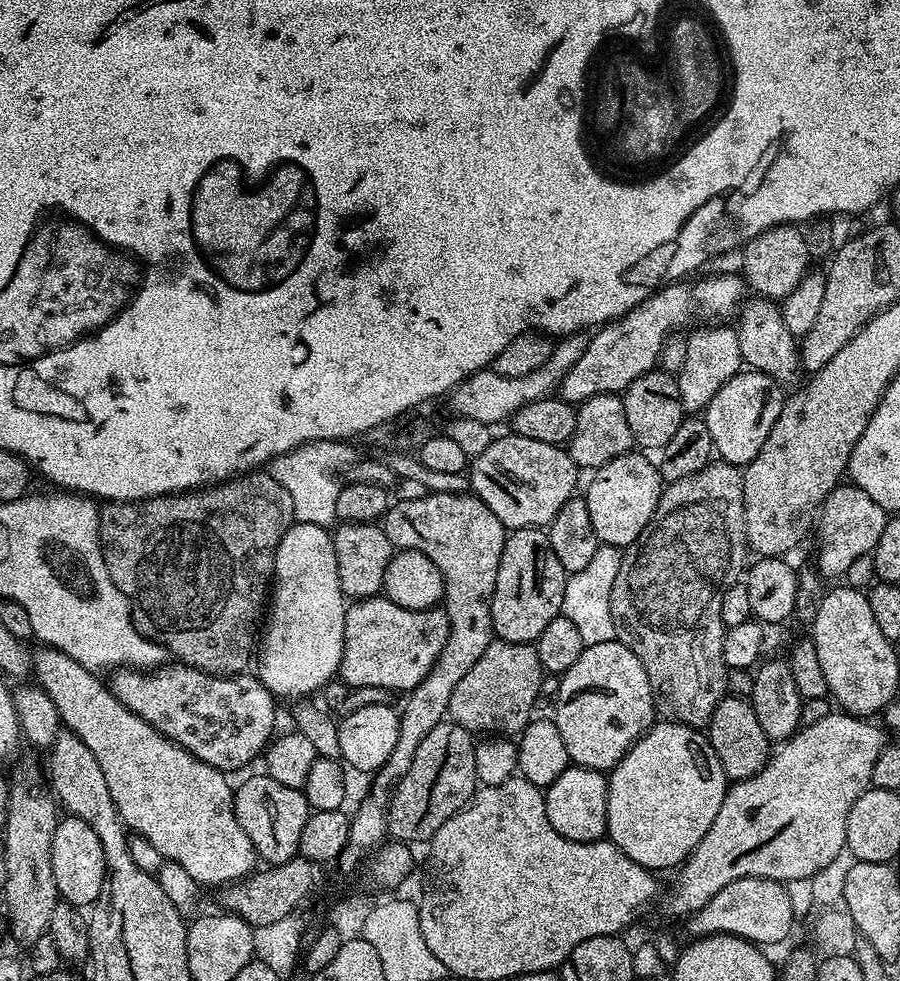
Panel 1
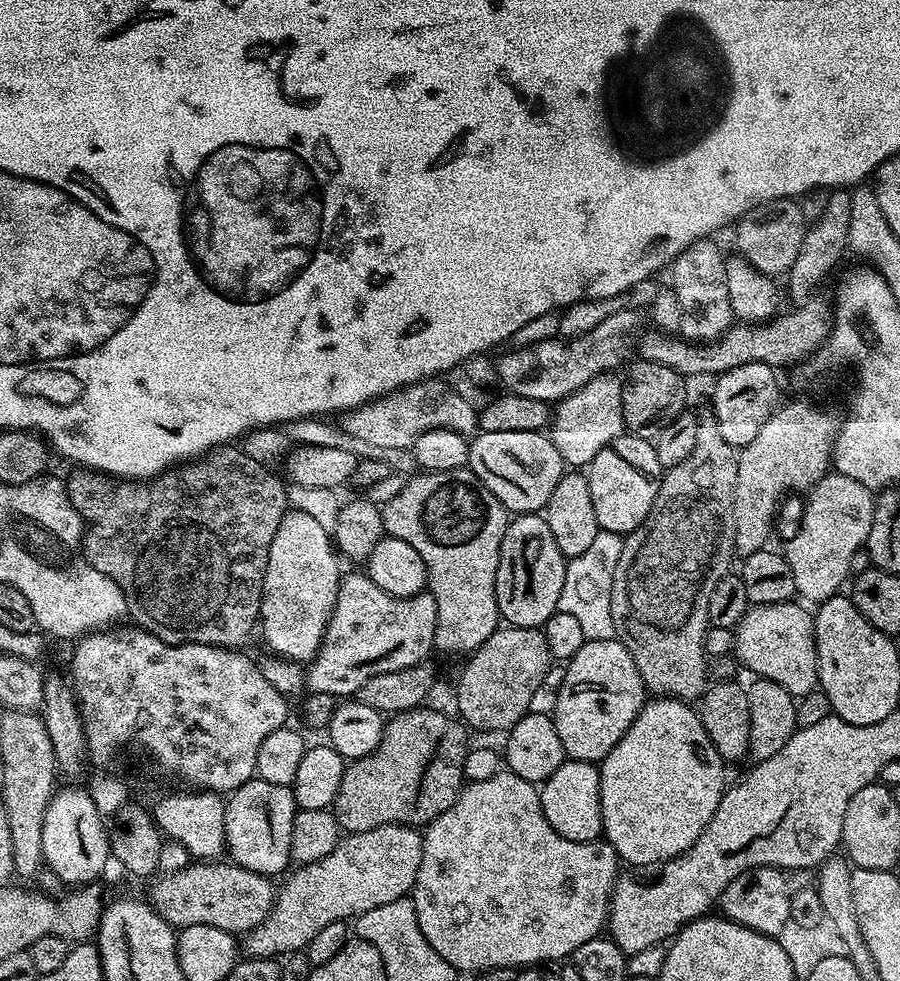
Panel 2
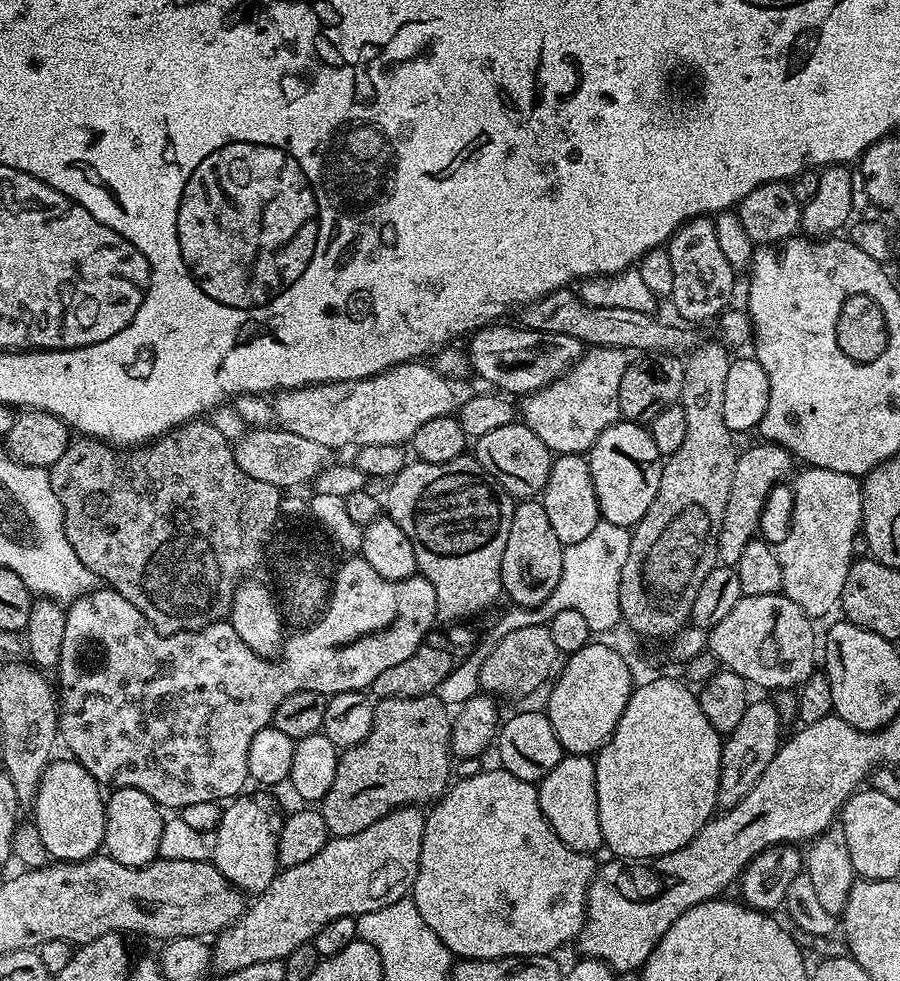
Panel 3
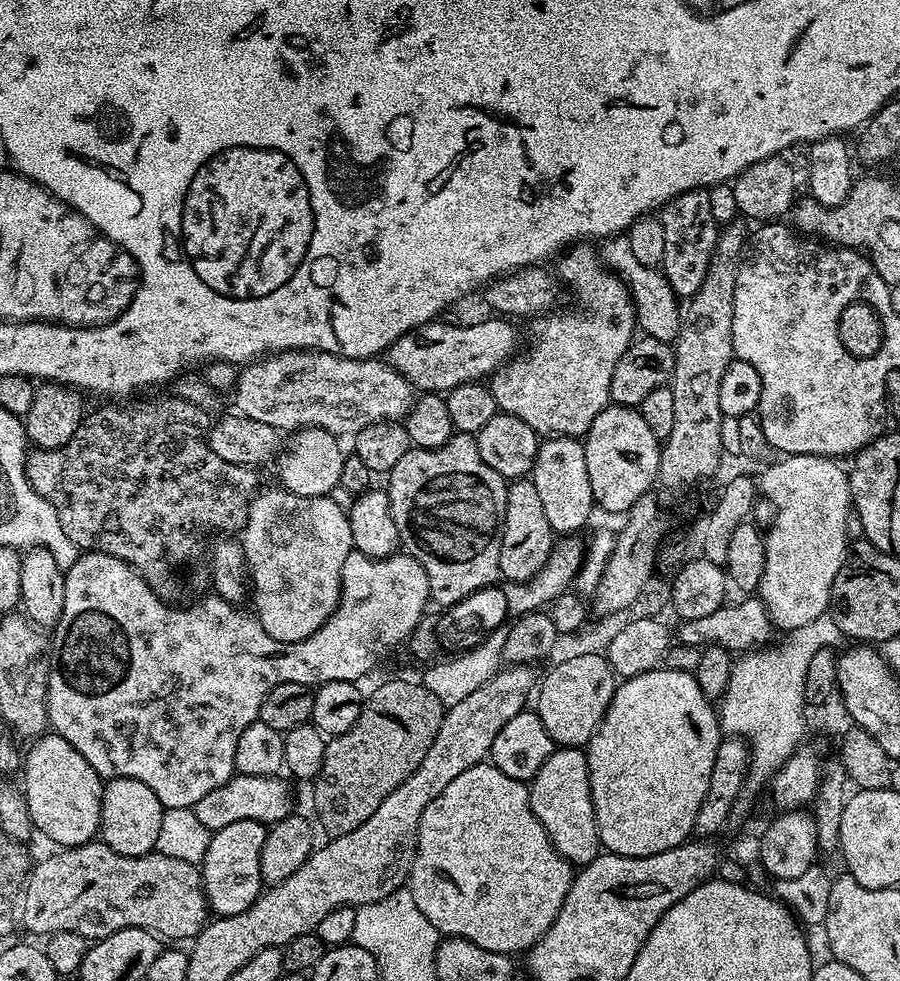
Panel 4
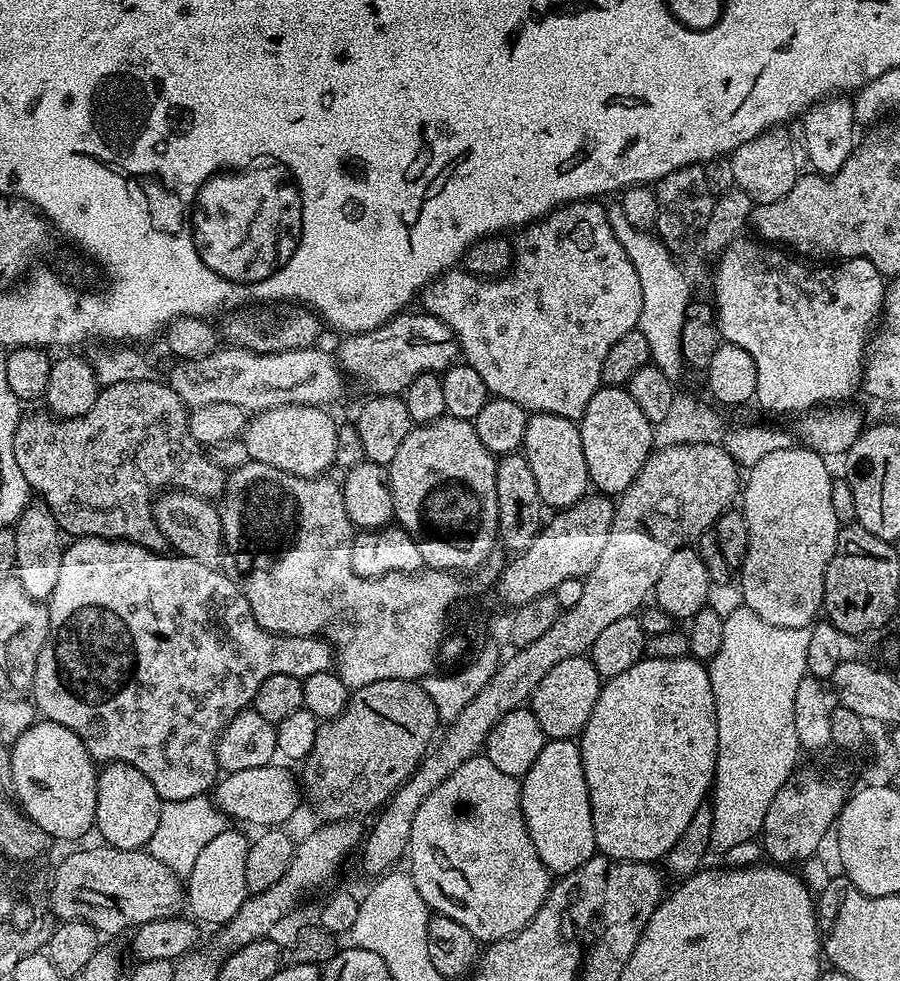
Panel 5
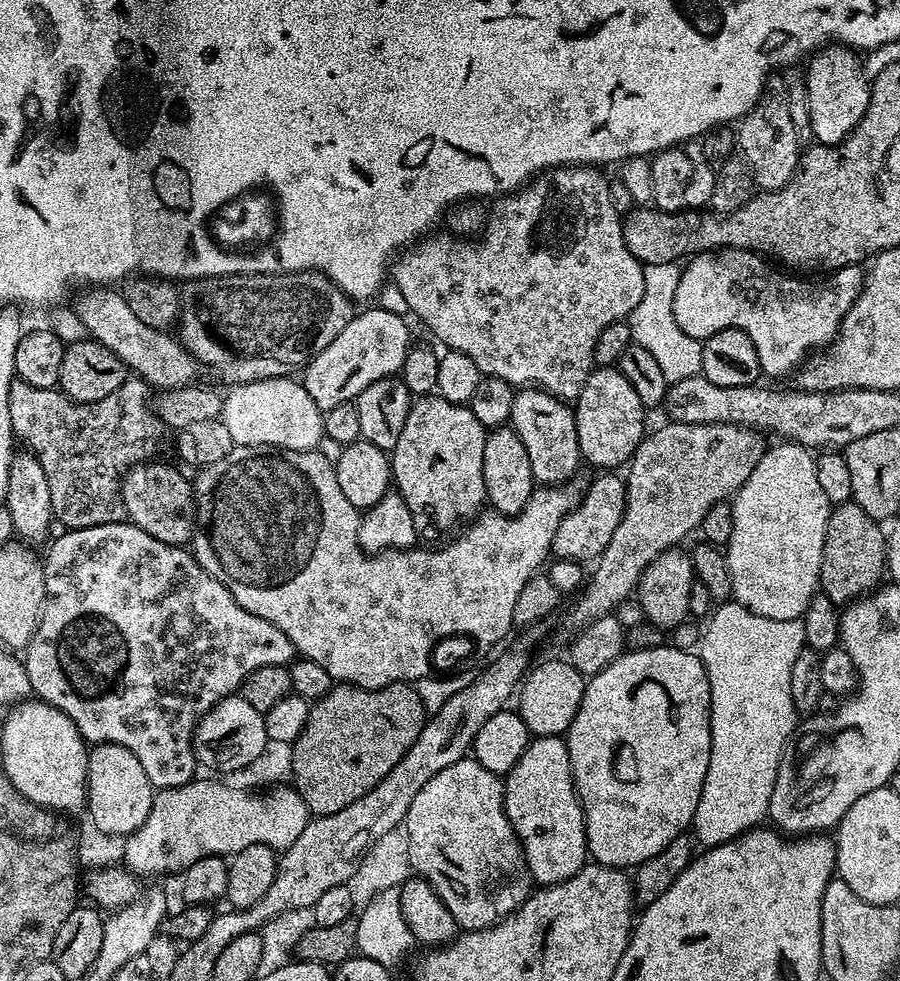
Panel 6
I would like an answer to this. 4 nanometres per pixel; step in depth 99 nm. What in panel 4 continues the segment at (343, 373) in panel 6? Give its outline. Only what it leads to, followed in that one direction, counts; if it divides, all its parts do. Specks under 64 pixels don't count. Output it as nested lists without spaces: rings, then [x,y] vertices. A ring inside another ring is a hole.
[[[437,318],[415,328],[413,332],[402,334],[386,353],[386,359],[424,394],[447,394],[452,388],[463,384],[474,384],[491,377],[504,364],[517,355],[520,332],[508,318],[488,318],[480,320],[469,328],[460,324],[443,324]]]

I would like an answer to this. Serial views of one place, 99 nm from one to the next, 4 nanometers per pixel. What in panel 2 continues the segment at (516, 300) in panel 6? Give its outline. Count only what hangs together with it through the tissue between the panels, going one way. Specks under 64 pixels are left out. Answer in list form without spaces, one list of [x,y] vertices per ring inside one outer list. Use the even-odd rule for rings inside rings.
[[[605,374],[574,390],[574,394],[555,405],[550,416],[550,435],[554,446],[558,446],[558,454],[562,454],[565,465],[586,466],[594,454],[598,454],[598,450],[607,448],[614,442],[614,438],[625,435],[622,418],[623,389],[619,375]]]

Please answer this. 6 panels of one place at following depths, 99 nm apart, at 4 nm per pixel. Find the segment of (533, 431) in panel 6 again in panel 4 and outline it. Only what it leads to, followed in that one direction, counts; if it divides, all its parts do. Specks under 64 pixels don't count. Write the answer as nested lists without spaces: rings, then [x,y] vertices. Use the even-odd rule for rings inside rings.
[[[553,436],[540,445],[530,478],[538,489],[546,519],[553,533],[576,534],[592,516],[594,501],[590,490],[590,470],[586,470],[586,450],[579,439]]]

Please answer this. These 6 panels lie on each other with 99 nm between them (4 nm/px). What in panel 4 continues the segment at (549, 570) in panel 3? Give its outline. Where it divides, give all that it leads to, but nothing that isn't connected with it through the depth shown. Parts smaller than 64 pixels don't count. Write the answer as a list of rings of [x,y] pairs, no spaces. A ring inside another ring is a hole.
[[[521,478],[509,483],[506,494],[506,518],[502,529],[502,550],[500,551],[500,575],[508,582],[532,580],[552,553],[554,533],[550,521],[531,478]]]

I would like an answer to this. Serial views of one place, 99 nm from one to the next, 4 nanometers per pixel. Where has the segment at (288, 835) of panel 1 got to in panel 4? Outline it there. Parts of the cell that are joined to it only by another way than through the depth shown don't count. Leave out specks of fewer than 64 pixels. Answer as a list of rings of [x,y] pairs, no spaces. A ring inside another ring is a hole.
[[[258,821],[233,822],[212,833],[198,867],[204,880],[208,907],[217,917],[242,914],[262,891],[262,842],[268,828]]]

